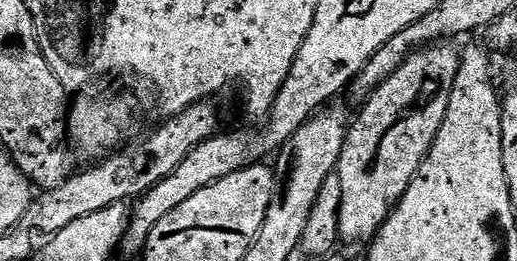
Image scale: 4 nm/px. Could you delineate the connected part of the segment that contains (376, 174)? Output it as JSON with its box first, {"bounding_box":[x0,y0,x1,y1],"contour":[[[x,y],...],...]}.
{"bounding_box":[336,43,459,243],"contour":[[[435,43],[419,47],[406,58],[384,84],[379,85],[369,97],[365,98],[362,110],[351,120],[340,151],[336,175],[340,179],[340,207],[338,208],[338,236],[346,243],[369,242],[377,233],[400,198],[406,194],[420,163],[428,155],[444,115],[448,111],[448,99],[456,79],[459,50],[453,49],[450,43]]]}

